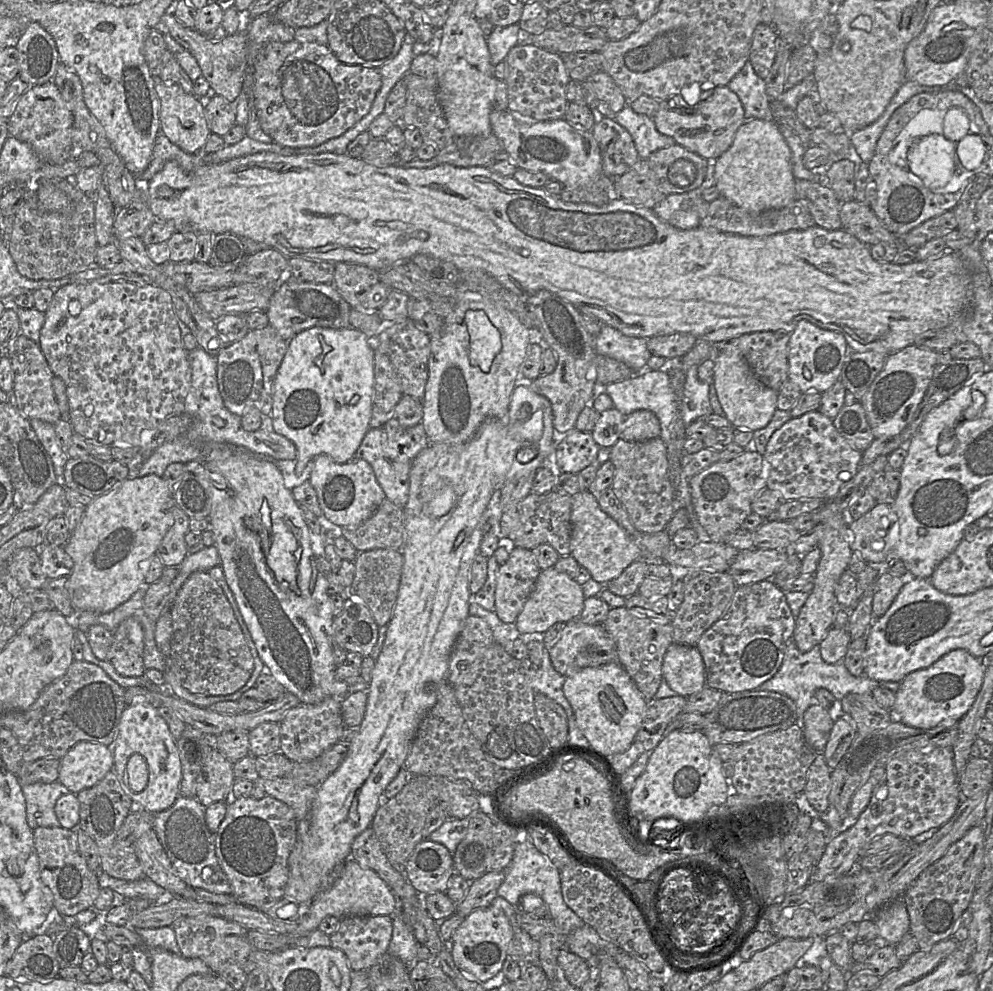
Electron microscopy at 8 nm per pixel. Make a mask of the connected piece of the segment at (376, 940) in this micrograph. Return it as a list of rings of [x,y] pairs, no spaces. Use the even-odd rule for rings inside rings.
[[[351,915],[340,919],[338,929],[330,935],[331,947],[343,951],[353,971],[369,970],[388,950],[393,932],[390,915]]]

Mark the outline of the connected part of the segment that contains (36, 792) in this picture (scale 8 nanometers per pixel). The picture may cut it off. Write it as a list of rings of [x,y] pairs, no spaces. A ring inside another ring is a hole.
[[[59,781],[52,783],[33,783],[22,786],[26,801],[26,821],[34,830],[38,827],[61,827],[56,814],[55,804],[62,794],[70,791]]]

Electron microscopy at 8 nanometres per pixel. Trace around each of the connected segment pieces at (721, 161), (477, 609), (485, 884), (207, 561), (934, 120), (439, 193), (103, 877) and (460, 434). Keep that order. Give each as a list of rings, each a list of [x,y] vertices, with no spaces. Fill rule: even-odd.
[[[771,119],[745,120],[729,149],[713,161],[711,171],[720,196],[748,212],[784,208],[796,200],[791,150]]]
[[[472,594],[468,612],[469,615],[482,618],[489,625],[493,634],[494,643],[501,645],[509,654],[511,654],[512,643],[517,638],[521,638],[525,644],[529,640],[543,638],[542,633],[519,634],[514,623],[503,623],[494,611],[488,611],[474,603]]]
[[[506,870],[492,871],[471,881],[466,896],[460,903],[456,904],[455,912],[466,917],[477,909],[492,905],[492,901],[498,896],[498,889],[505,876]]]
[[[215,546],[204,547],[195,554],[189,554],[179,567],[179,572],[170,585],[169,607],[185,580],[195,571],[208,572],[211,568],[221,565],[221,559]]]
[[[922,109],[900,131],[894,142],[919,139],[930,134],[943,135],[943,121],[948,110]]]
[[[270,151],[234,158],[222,163],[205,163],[192,171],[185,171],[176,161],[168,161],[146,184],[142,185],[142,197],[157,220],[172,220],[177,230],[194,230],[197,233],[232,233],[262,243],[280,251],[287,258],[306,258],[361,264],[377,271],[397,262],[411,260],[417,254],[427,254],[453,263],[459,270],[479,269],[494,276],[503,286],[521,298],[548,290],[573,304],[585,316],[592,316],[626,336],[650,339],[674,333],[689,333],[697,340],[709,343],[726,343],[744,334],[765,331],[785,331],[791,334],[800,320],[841,333],[848,346],[856,352],[894,352],[913,345],[921,333],[950,324],[961,311],[969,288],[969,270],[959,251],[948,251],[940,256],[908,264],[876,261],[868,245],[846,231],[826,230],[814,225],[805,230],[792,230],[765,237],[744,237],[726,234],[713,229],[696,227],[680,230],[659,219],[652,209],[636,206],[620,197],[604,205],[566,202],[553,196],[544,188],[520,184],[513,176],[501,176],[487,167],[456,167],[438,164],[431,168],[404,168],[397,165],[376,167],[348,154],[319,153],[284,156]]]
[[[102,871],[98,875],[98,882],[100,888],[110,888],[122,898],[145,898],[153,902],[152,905],[161,905],[176,897],[146,876],[128,881],[112,877]]]
[[[465,291],[453,299],[453,312],[441,321],[439,327],[430,335],[431,352],[429,357],[429,376],[423,398],[422,424],[430,443],[458,445],[470,440],[480,426],[487,420],[497,420],[508,426],[508,409],[515,386],[521,380],[521,367],[527,350],[532,343],[532,330],[529,329],[512,311],[484,299],[477,291]],[[483,310],[492,324],[501,333],[502,348],[492,362],[489,372],[473,366],[469,360],[470,336],[466,323],[469,311]]]

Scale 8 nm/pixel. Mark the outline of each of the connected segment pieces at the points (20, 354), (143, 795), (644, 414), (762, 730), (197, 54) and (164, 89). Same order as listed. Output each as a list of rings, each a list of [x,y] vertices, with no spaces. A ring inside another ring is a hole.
[[[19,333],[14,341],[10,343],[4,355],[10,360],[13,380],[9,402],[28,419],[35,418],[52,425],[58,422],[62,415],[52,387],[54,374],[48,366],[38,344]]]
[[[147,702],[130,704],[125,707],[114,739],[113,758],[113,771],[120,781],[123,791],[133,801],[134,808],[158,813],[174,804],[179,796],[182,765],[176,741],[169,730],[168,724],[161,717],[157,708]],[[133,754],[141,755],[148,766],[148,784],[139,793],[132,791],[126,772],[128,759]]]
[[[637,410],[626,416],[622,425],[621,438],[628,442],[644,442],[659,438],[660,422],[649,410]]]
[[[748,690],[724,693],[717,706],[704,714],[702,732],[713,746],[722,742],[740,744],[764,734],[784,730],[796,721],[796,705],[786,695],[766,690]]]
[[[164,13],[154,29],[163,35],[170,34],[185,50],[197,60],[202,76],[208,81],[211,94],[224,97],[233,103],[242,91],[243,76],[247,62],[247,29],[235,34],[226,35],[221,40],[211,40],[193,28],[188,28],[179,22],[171,13]]]
[[[157,80],[155,91],[159,101],[161,131],[173,144],[186,153],[195,154],[202,151],[211,134],[206,119],[204,100],[186,93],[177,84],[165,84]]]

